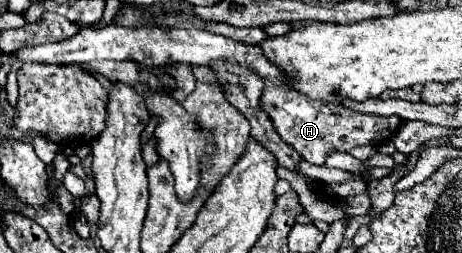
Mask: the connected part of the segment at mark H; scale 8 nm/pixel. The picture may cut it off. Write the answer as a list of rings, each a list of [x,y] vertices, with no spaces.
[[[267,84],[263,90],[263,96],[261,96],[261,106],[273,120],[275,130],[279,132],[283,142],[293,146],[303,156],[303,160],[317,164],[317,166],[321,166],[325,162],[325,156],[331,150],[347,152],[361,144],[379,146],[387,140],[391,140],[395,136],[395,130],[401,124],[399,116],[381,118],[381,116],[371,116],[371,114],[359,114],[359,112],[347,110],[339,104],[311,100],[311,98],[303,96],[301,92],[295,92],[295,88],[287,88],[287,86]]]

